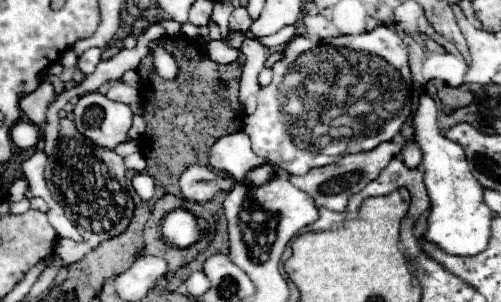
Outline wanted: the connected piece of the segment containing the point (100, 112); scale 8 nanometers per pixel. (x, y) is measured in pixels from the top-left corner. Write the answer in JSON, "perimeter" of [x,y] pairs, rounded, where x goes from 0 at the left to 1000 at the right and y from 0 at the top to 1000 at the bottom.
{"perimeter":[[[182,305],[150,344],[150,411],[166,450],[182,457],[206,490],[230,490],[253,470],[265,371],[253,344],[226,338],[202,305]]]}

